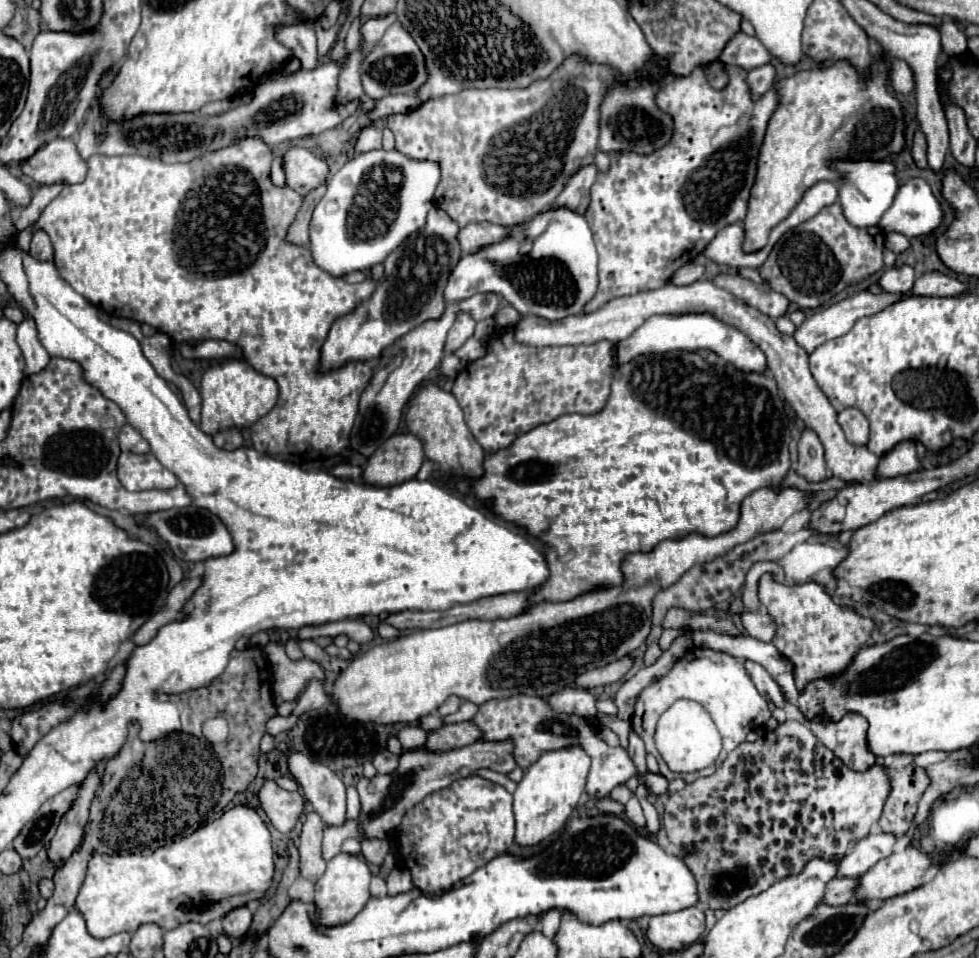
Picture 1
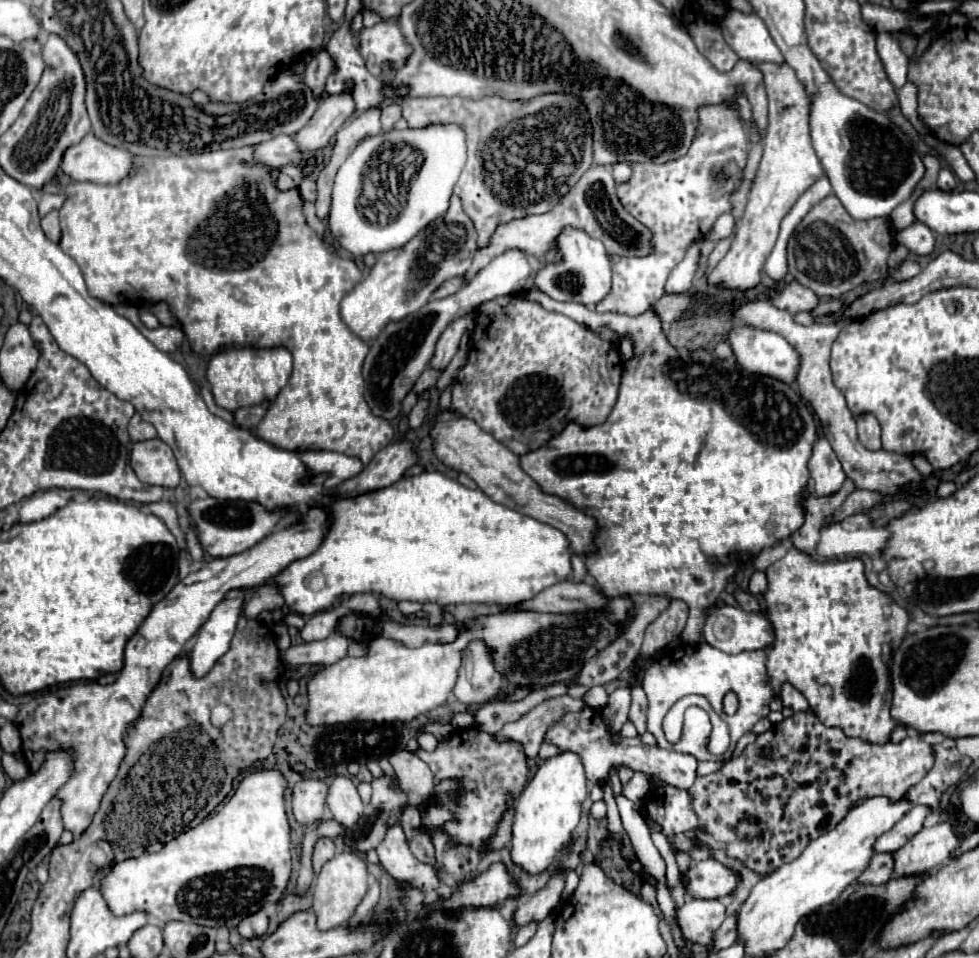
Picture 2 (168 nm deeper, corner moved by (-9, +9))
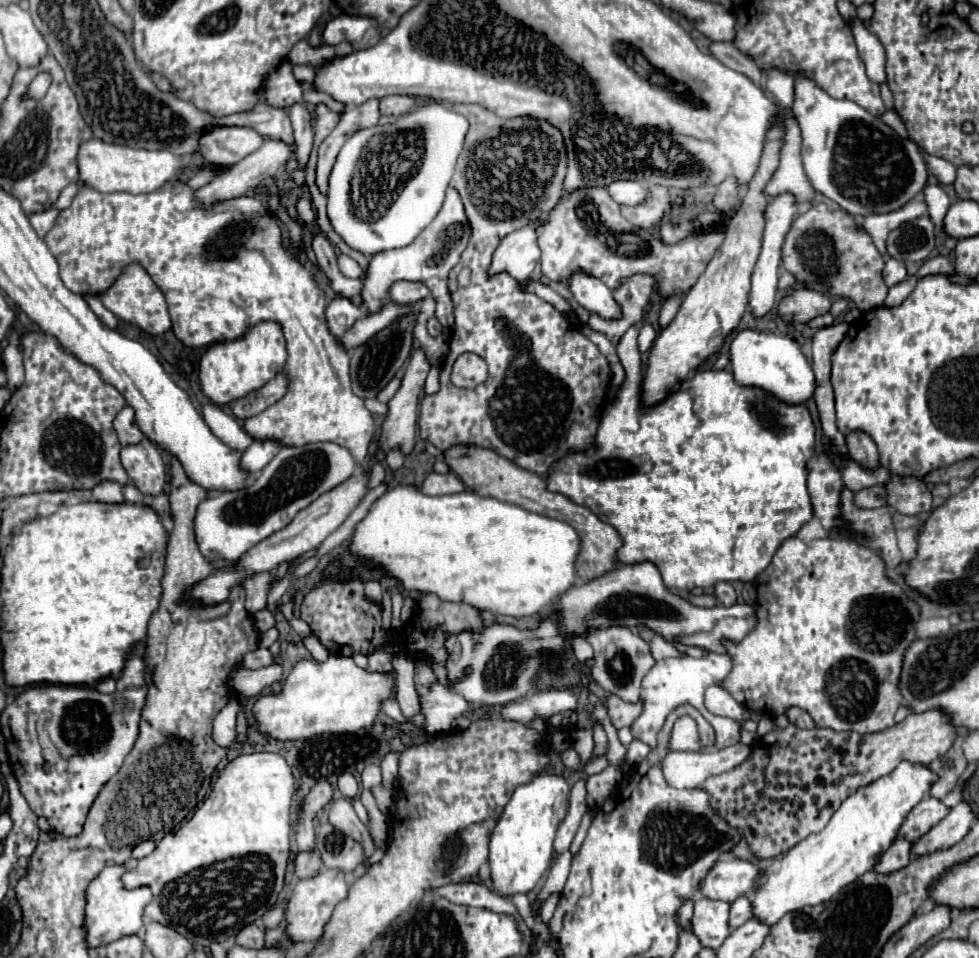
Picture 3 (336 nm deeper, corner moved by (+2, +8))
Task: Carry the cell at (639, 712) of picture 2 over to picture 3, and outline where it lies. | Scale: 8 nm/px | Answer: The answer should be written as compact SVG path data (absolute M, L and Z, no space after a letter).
M610 626L610 628L586 628L586 640L594 648L594 670L592 678L610 694L622 698L624 702L638 702L640 698L640 682L646 672L652 668L654 658L650 656L648 642L644 642L636 632L626 626Z

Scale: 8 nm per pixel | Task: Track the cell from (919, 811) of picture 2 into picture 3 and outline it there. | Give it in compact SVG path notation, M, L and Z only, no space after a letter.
M926 796L920 804L916 804L910 810L910 814L906 816L906 820L902 822L902 826L898 830L898 836L908 842L916 842L934 824L938 824L946 814L948 814L948 808L940 800Z

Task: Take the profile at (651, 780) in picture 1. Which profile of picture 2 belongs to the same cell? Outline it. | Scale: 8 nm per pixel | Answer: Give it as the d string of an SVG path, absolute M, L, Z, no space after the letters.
M583 707L583 711L579 711L579 713L567 713L561 721L557 721L547 731L545 741L561 747L563 751L577 753L583 759L587 779L593 783L607 779L611 767L623 767L623 765L631 767L633 771L643 771L651 779L661 779L677 789L689 789L697 779L697 759L693 755L665 751L659 747L649 747L649 745L643 745L639 741L639 737L635 737L635 739L621 737L619 741L615 741L607 731L601 713L593 711L589 707Z

